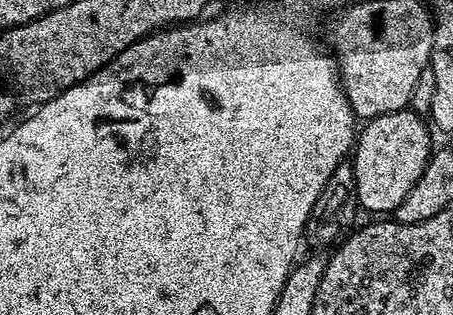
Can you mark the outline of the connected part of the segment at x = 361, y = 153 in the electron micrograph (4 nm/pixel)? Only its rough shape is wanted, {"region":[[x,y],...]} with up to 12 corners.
{"region":[[409,108],[376,116],[351,152],[353,191],[396,213],[431,155]]}

